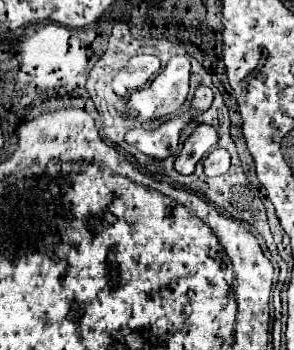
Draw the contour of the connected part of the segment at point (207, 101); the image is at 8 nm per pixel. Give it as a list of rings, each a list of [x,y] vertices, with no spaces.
[[[198,86],[196,88],[196,92],[194,92],[194,100],[202,100],[202,104],[194,104],[194,112],[206,112],[208,108],[210,108],[210,104],[212,104],[212,100],[214,100],[214,96],[212,96],[212,90],[210,88],[206,88],[206,86]]]

